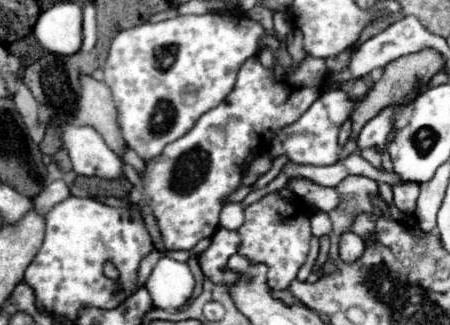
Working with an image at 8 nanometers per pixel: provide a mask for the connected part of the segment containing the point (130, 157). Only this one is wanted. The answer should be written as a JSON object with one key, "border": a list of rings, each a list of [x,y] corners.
{"border":[[[124,146],[124,154],[122,154],[122,160],[126,162],[126,164],[130,164],[130,166],[134,166],[138,172],[142,172],[144,170],[144,162],[142,162],[142,158],[132,150],[132,148],[128,148],[128,146]]]}

